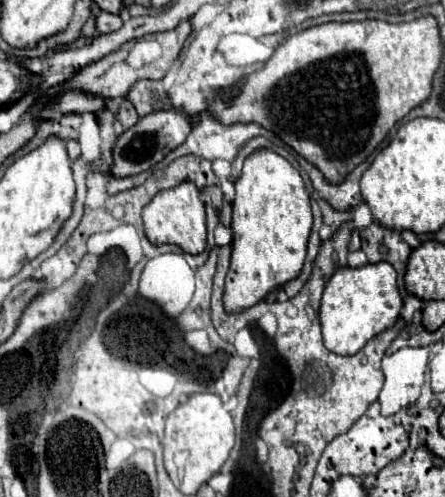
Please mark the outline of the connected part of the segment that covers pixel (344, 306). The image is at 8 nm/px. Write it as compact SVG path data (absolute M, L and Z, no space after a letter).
M367 263L363 267L337 269L323 289L319 309L325 347L339 355L357 353L371 337L397 321L401 305L397 275L391 263Z

